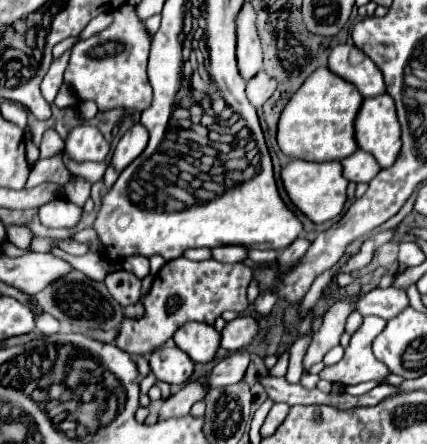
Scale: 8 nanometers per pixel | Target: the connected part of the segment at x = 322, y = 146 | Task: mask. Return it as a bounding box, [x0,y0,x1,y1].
[278,67,364,161]

